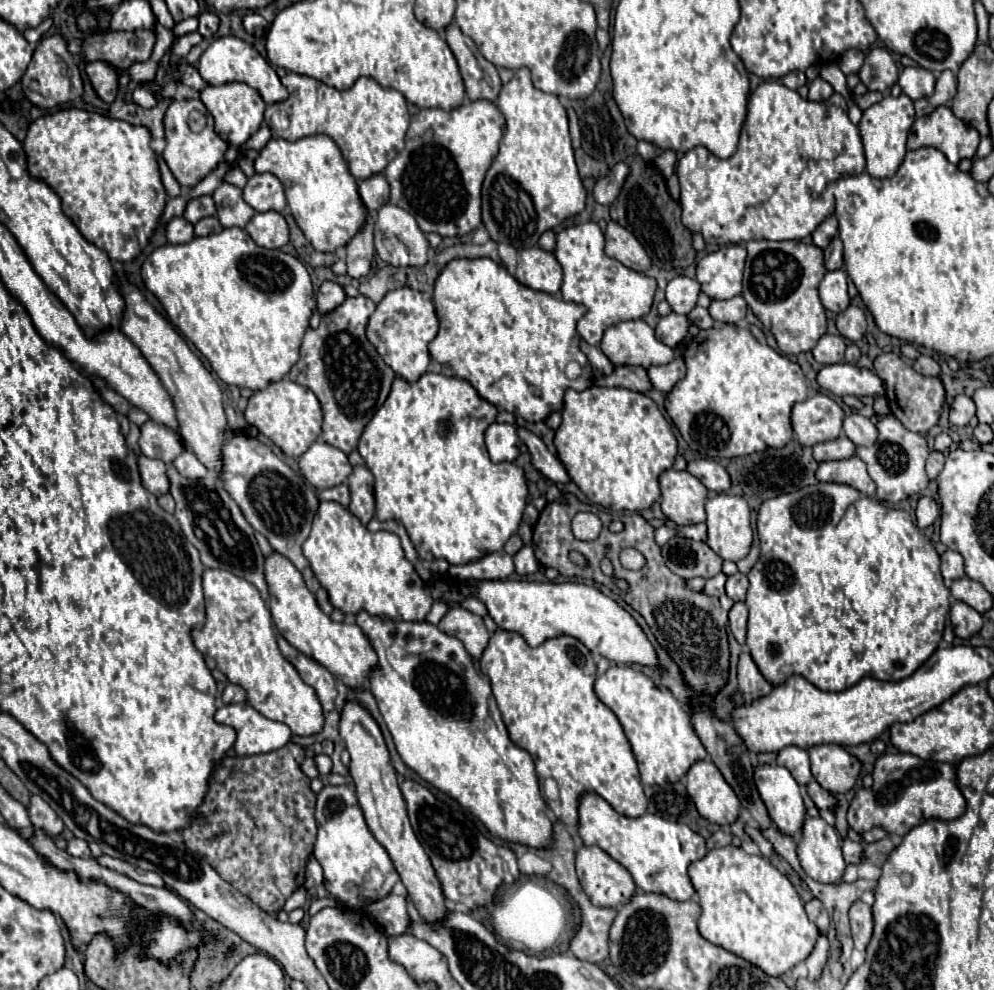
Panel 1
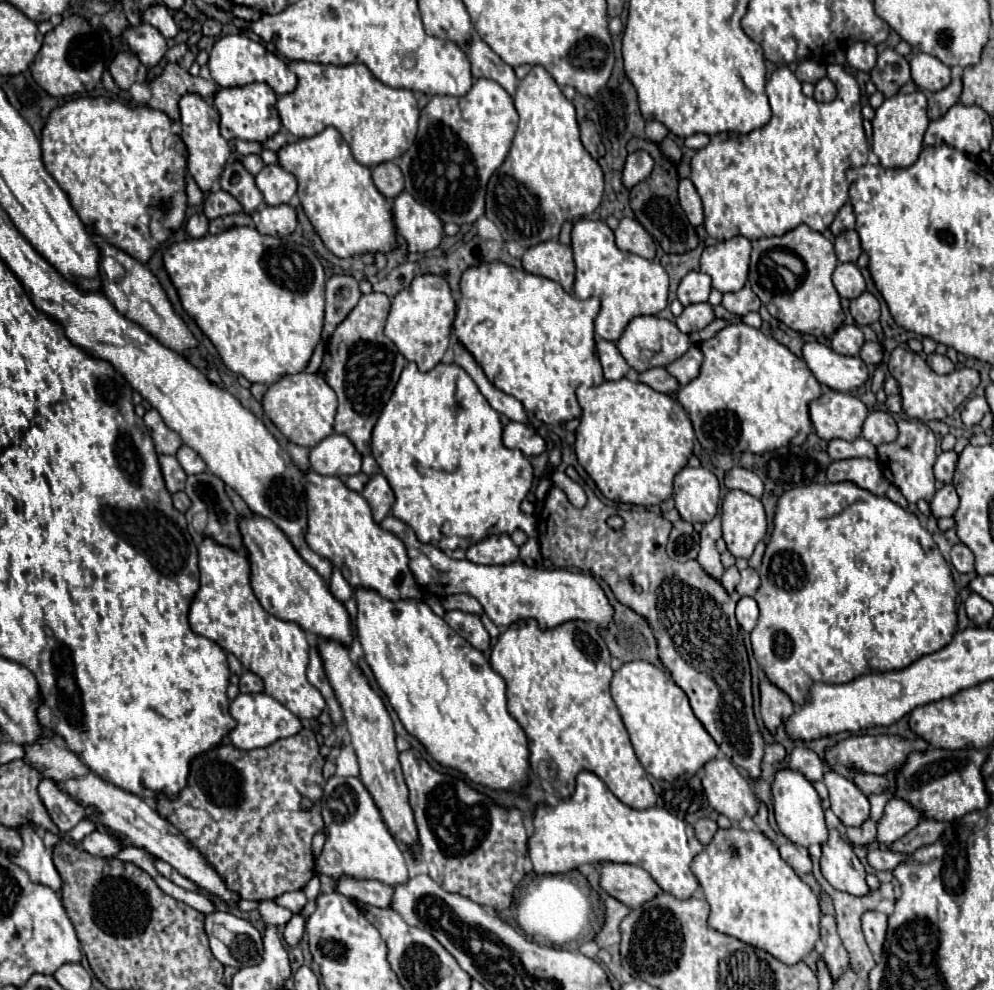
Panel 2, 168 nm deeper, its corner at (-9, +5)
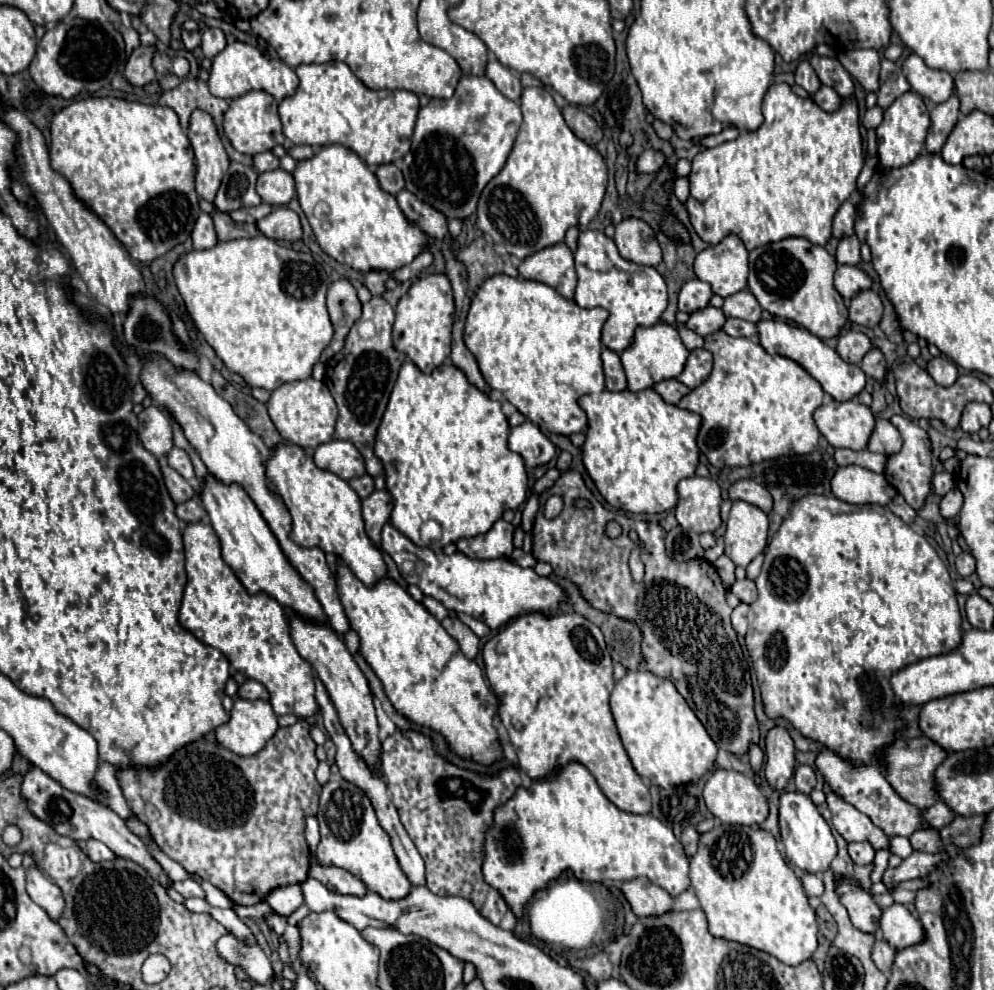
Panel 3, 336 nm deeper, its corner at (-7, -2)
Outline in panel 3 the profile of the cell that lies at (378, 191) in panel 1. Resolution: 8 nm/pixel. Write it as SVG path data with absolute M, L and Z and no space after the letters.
M382 164L378 166L376 170L376 178L378 178L378 184L384 192L396 196L402 188L404 188L404 178L402 178L402 172L400 168L396 168L394 164Z

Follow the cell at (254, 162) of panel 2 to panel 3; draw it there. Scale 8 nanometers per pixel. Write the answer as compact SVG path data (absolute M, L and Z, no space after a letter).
M260 152L252 156L252 166L256 172L266 172L266 170L276 170L278 168L278 158L272 152Z

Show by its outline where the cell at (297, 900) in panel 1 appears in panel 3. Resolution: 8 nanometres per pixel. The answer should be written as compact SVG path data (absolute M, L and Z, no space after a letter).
M292 884L292 886L276 888L276 892L272 892L272 896L268 896L266 902L276 914L290 916L294 910L298 910L304 904L304 894L298 884Z

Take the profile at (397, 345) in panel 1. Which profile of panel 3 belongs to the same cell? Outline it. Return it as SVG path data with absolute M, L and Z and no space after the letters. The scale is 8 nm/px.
M428 274L420 278L416 284L412 284L396 306L396 322L392 330L394 348L406 354L424 374L430 374L450 354L452 324L454 324L454 298L450 280L446 274Z

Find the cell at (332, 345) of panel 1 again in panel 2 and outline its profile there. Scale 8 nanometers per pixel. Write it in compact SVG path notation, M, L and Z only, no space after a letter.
M384 293L362 295L350 315L336 327L326 345L320 375L338 395L338 413L334 431L346 435L362 455L370 455L372 429L388 403L398 377L408 363L396 345L384 335L384 323L390 311L390 299Z

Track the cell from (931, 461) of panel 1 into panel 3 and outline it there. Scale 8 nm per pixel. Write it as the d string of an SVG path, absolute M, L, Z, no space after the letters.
M936 472L934 474L934 492L938 496L944 496L946 492L950 492L954 488L954 476L950 472Z

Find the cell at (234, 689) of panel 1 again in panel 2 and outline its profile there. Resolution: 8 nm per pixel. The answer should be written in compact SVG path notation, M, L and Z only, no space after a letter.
M244 671L240 677L240 693L262 693L262 691L264 691L262 679L252 671Z

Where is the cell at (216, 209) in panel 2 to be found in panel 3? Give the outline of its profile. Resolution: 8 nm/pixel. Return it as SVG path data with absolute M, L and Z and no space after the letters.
M260 204L260 206L256 206L256 208L240 208L240 210L232 210L232 212L228 212L230 214L230 218L234 220L234 222L238 222L238 224L244 224L244 222L256 222L256 220L260 220L260 218L264 218L268 212L272 212L272 206L268 206L268 204Z

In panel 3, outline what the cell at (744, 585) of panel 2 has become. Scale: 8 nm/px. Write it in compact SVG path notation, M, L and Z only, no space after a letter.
M750 578L736 580L730 590L732 590L732 594L736 594L740 598L740 602L746 602L746 604L752 604L758 596L758 588L756 588L754 580L750 580Z

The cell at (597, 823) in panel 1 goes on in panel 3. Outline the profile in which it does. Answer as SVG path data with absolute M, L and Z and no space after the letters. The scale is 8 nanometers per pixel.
M570 762L558 776L552 774L548 780L532 782L532 788L518 788L516 796L496 810L494 824L486 836L486 860L484 860L484 880L492 884L512 906L514 916L522 916L524 904L530 896L544 888L550 880L556 880L564 870L572 870L578 880L600 882L614 880L624 882L636 876L646 876L654 884L662 886L670 896L678 896L690 888L688 878L688 856L682 850L680 840L674 836L669 822L662 822L652 814L628 814L616 808L600 790L594 776L586 766Z

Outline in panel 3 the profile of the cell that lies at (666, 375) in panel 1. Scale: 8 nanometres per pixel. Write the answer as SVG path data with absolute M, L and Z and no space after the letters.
M698 348L698 350L690 352L688 362L686 362L682 374L678 376L678 380L682 384L686 384L688 388L696 388L706 380L710 370L712 370L712 354L704 348Z

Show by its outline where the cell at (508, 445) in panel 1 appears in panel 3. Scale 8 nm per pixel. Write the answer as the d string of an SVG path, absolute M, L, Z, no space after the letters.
M524 422L510 430L508 448L512 452L518 452L530 468L548 464L556 452L554 444L532 422Z

